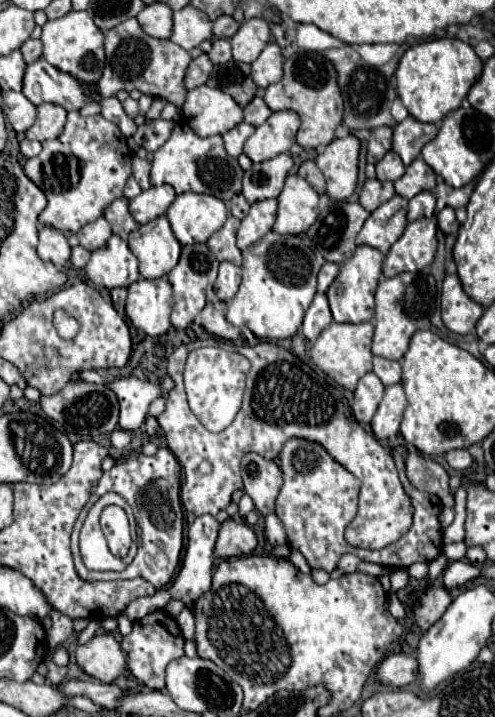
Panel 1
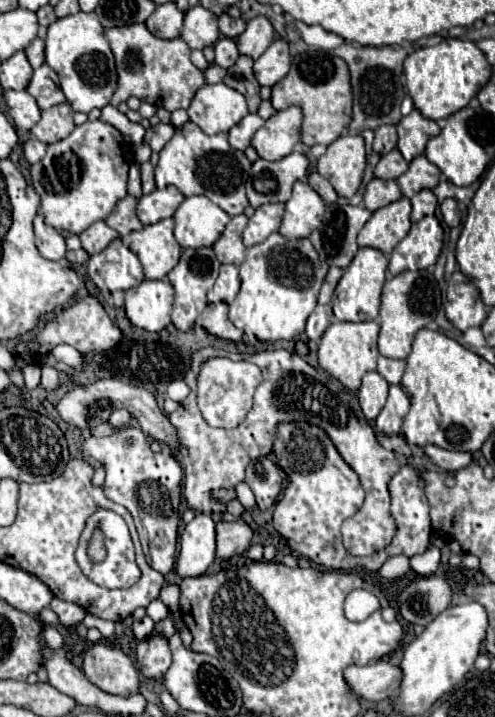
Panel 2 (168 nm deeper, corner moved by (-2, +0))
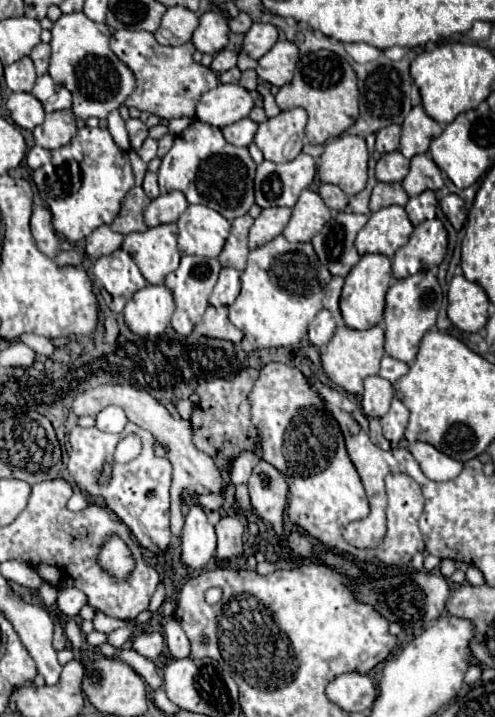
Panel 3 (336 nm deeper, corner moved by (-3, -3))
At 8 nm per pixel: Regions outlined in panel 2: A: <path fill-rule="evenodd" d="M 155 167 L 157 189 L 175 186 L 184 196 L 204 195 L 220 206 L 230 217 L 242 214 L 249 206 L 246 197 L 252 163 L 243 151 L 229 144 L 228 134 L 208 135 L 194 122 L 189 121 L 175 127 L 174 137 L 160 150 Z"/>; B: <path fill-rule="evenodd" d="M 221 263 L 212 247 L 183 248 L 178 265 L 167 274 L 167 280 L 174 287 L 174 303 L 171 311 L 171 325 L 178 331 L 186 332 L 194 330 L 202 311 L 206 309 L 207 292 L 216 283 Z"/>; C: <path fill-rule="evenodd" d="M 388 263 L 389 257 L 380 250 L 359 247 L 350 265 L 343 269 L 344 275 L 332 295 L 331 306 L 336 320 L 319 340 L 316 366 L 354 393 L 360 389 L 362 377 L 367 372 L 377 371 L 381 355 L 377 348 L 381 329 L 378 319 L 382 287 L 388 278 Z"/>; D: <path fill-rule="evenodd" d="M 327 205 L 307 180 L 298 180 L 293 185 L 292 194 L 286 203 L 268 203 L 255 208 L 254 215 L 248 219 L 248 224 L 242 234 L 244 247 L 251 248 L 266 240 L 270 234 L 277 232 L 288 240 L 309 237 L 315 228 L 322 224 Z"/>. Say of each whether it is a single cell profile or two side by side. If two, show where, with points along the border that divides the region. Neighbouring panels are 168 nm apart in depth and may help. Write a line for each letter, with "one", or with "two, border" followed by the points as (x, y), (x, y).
A: one
B: one
C: two, border (336, 320), (357, 321), (377, 320)
D: two, border (285, 203), (281, 217), (278, 230)

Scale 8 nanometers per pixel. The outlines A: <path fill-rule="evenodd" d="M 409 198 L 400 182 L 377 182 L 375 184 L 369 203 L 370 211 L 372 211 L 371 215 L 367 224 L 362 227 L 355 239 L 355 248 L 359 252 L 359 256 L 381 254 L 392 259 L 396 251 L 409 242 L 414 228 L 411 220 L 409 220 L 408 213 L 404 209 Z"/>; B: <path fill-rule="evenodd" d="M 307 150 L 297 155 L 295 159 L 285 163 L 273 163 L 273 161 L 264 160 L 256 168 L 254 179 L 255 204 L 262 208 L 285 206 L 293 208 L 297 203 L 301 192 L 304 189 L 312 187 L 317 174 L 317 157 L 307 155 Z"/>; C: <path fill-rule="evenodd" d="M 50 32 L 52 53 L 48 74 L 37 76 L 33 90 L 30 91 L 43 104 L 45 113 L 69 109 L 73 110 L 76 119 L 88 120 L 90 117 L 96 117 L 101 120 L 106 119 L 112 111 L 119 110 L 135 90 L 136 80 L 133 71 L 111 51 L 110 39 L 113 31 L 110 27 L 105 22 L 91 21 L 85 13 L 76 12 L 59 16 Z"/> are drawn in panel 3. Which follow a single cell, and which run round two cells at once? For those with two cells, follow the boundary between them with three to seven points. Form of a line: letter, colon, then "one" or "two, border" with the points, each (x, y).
A: two, border (403, 206), (395, 204), (371, 212)
B: one
C: two, border (48, 73), (55, 83), (61, 84), (70, 93), (72, 109)

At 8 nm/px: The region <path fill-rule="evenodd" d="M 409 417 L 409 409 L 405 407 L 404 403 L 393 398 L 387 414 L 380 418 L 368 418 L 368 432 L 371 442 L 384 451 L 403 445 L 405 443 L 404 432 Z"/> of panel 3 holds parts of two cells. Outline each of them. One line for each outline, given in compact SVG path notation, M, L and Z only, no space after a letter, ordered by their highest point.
M393 398L387 414L380 417L380 424L385 439L391 443L392 448L403 445L404 432L409 422L410 412L402 401Z
M368 418L368 432L371 442L375 443L377 447L384 449L384 451L389 451L389 449L392 449L391 443L389 443L389 441L383 436L380 418Z

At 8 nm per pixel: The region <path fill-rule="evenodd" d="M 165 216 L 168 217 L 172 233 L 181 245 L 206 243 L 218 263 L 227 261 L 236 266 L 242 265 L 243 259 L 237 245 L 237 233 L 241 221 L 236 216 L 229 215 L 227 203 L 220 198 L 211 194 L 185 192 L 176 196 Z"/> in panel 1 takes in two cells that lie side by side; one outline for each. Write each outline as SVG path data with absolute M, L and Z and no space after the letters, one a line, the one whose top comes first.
M197 192L177 195L167 214L172 233L181 245L203 244L220 230L229 216L227 203Z
M229 215L224 226L205 242L218 263L227 261L236 264L236 266L242 265L241 251L237 245L237 233L240 223L239 218Z

